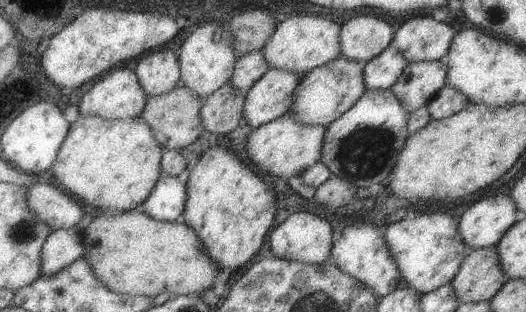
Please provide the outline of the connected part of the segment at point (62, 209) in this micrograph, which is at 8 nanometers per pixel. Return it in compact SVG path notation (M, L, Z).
M48 181L28 186L28 207L54 230L78 226L83 219L82 207Z

